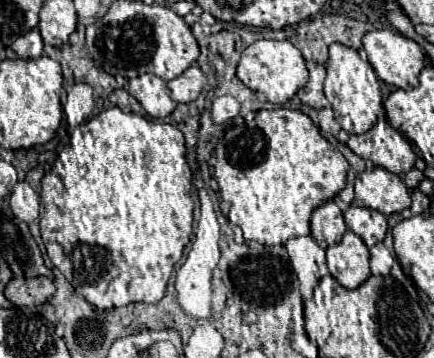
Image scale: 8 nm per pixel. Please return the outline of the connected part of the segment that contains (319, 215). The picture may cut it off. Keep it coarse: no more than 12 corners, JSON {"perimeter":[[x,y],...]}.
{"perimeter":[[333,201],[313,211],[311,235],[319,247],[339,243],[343,213]]}

